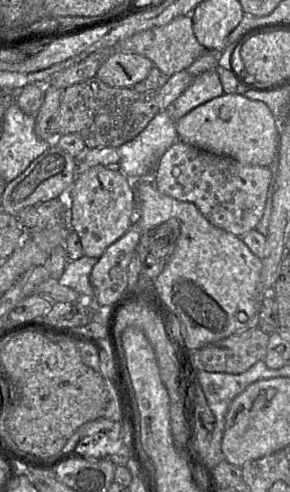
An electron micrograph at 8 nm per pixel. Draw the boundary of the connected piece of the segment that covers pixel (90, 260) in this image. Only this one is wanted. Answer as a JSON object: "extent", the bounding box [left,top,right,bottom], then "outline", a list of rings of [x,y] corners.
{"extent":[58,255,98,301],"outline":[[[83,255],[78,260],[69,260],[58,282],[74,289],[82,299],[94,301],[95,296],[90,284],[90,274],[97,261],[98,258],[87,255]]]}

